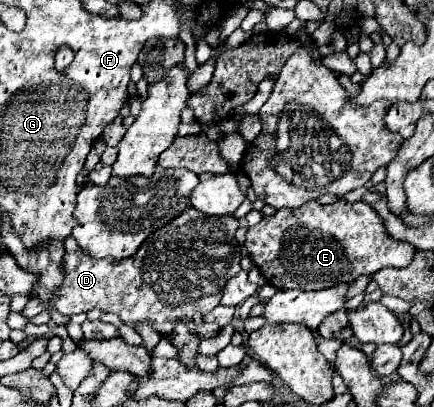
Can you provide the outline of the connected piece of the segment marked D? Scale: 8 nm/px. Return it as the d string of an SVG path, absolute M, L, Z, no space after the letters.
M187 208L167 226L155 230L133 256L119 262L111 258L91 258L81 252L75 238L69 236L65 238L63 284L47 302L41 302L37 294L31 296L21 314L31 318L41 310L55 308L63 316L73 316L99 308L119 314L129 326L133 322L149 322L161 336L169 336L173 320L191 320L195 312L211 312L219 304L225 282L241 272L241 254L235 240L237 228L239 222L235 216L205 216L195 208Z

